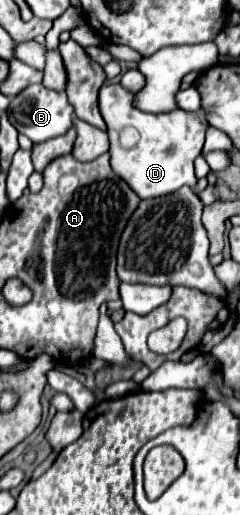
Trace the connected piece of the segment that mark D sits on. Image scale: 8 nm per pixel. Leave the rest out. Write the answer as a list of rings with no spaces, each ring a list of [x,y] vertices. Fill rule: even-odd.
[[[103,84],[99,90],[99,108],[107,124],[107,134],[111,140],[111,168],[121,176],[141,200],[167,196],[177,192],[181,186],[193,188],[197,184],[193,162],[201,154],[207,132],[205,110],[197,112],[173,110],[165,114],[147,114],[137,110],[133,104],[133,92],[127,92],[121,84]]]

